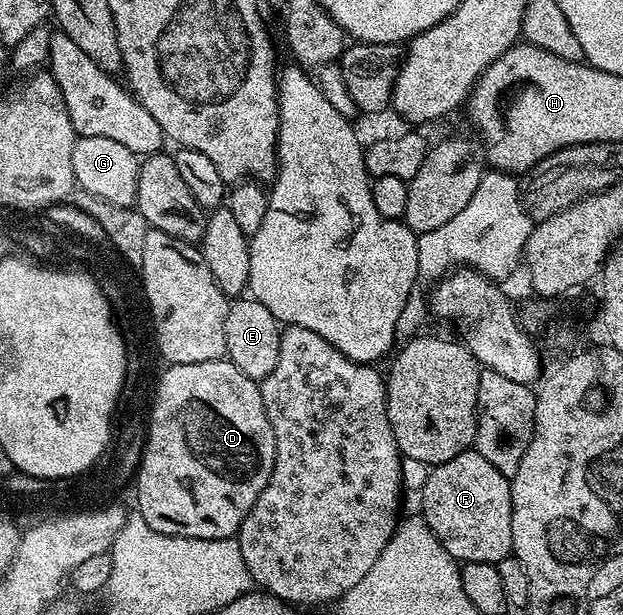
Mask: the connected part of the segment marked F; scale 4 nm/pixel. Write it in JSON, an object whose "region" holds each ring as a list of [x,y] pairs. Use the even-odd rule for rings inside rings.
{"region":[[[468,449],[452,457],[449,461],[434,466],[430,470],[425,484],[421,487],[420,514],[425,516],[427,525],[435,537],[451,553],[451,557],[462,564],[483,561],[498,563],[509,556],[513,549],[511,541],[511,482],[510,476],[499,473],[487,457],[483,457],[476,449]]]}

